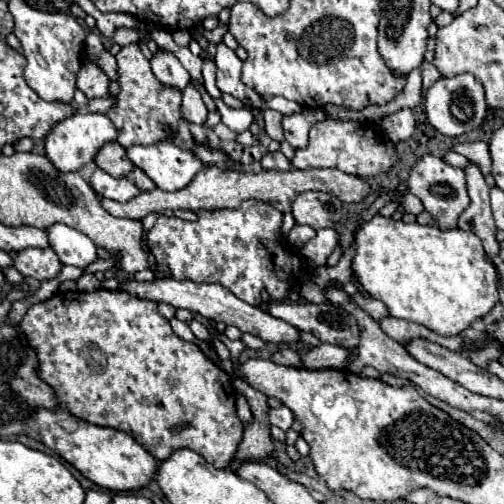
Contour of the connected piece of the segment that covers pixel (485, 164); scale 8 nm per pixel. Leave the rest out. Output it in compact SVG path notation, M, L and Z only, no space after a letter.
M458 142L452 146L452 150L476 162L484 176L490 172L490 148L486 142Z

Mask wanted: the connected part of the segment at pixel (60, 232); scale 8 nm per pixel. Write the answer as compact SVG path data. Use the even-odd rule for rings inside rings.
M54 224L48 228L50 246L60 256L62 264L70 264L76 268L86 268L88 264L96 262L96 244L82 232L66 226L66 224Z

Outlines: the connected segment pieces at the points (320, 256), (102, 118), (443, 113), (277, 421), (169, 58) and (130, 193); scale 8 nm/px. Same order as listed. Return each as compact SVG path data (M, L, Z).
M322 228L302 250L300 254L314 266L324 266L326 258L338 244L338 234L332 228Z
M72 114L58 122L44 138L44 154L52 162L52 166L60 172L74 172L84 168L86 164L94 162L98 150L116 138L116 128L112 126L106 114Z
M458 74L454 78L440 78L428 92L426 92L426 114L428 122L444 136L460 136L468 130L478 128L486 116L486 102L484 102L484 90L472 78L472 74Z
M280 406L280 408L270 410L270 424L278 426L280 430L286 432L292 426L292 422L294 422L294 416L292 416L292 412L286 406Z
M158 50L152 56L150 64L152 64L152 72L156 74L156 78L166 86L176 86L178 90L184 90L186 84L190 82L190 74L184 70L180 60L168 50Z
M100 168L94 170L90 178L90 186L100 198L110 198L118 202L128 202L138 196L138 188L128 178L114 178Z

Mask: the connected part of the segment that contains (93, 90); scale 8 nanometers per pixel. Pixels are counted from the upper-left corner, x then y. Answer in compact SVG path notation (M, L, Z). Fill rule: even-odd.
M90 60L84 62L84 66L78 72L78 90L84 92L86 98L106 98L108 96L108 76Z

